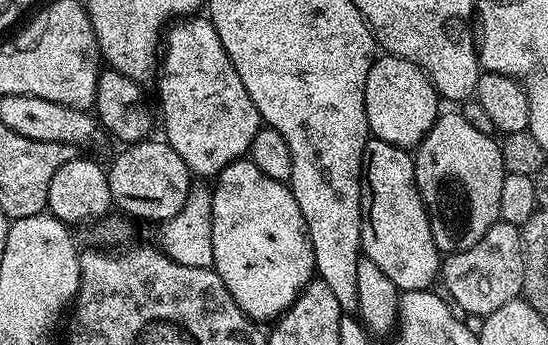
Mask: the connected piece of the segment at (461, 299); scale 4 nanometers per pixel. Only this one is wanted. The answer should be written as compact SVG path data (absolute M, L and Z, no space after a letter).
M497 222L477 246L452 252L441 264L441 283L448 287L455 303L471 318L488 316L493 310L501 310L505 302L520 299L523 277L520 225L517 224Z

